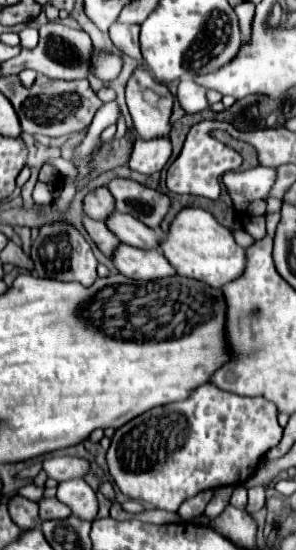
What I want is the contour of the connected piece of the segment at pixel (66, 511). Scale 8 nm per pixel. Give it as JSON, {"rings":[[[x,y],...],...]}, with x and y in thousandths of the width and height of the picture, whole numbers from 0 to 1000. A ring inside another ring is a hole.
{"rings":[[[139,907],[132,911],[132,936],[139,936],[139,947],[166,947],[166,944],[220,944],[220,940],[240,940],[247,929],[206,915],[199,907]]]}

